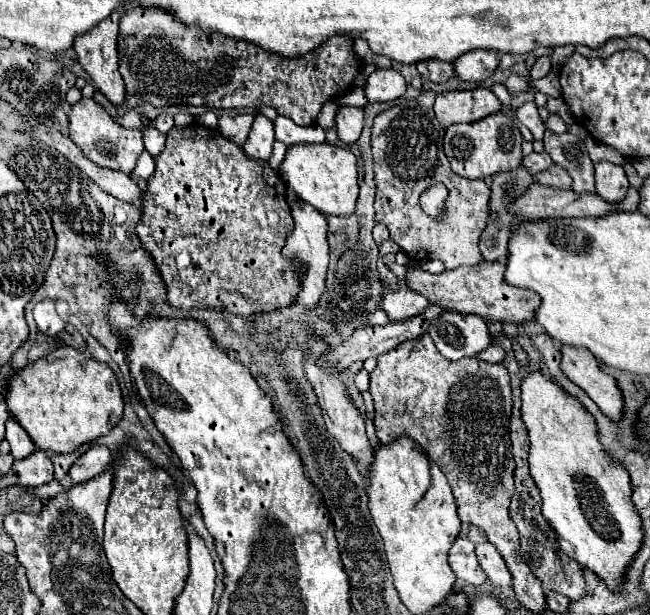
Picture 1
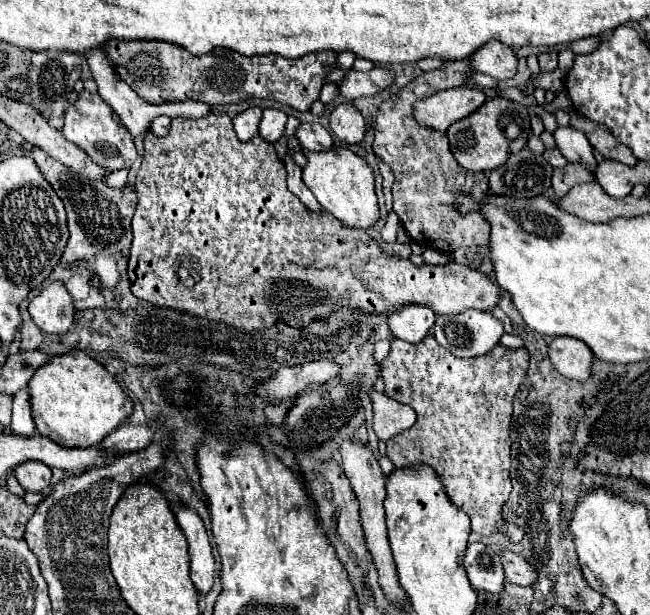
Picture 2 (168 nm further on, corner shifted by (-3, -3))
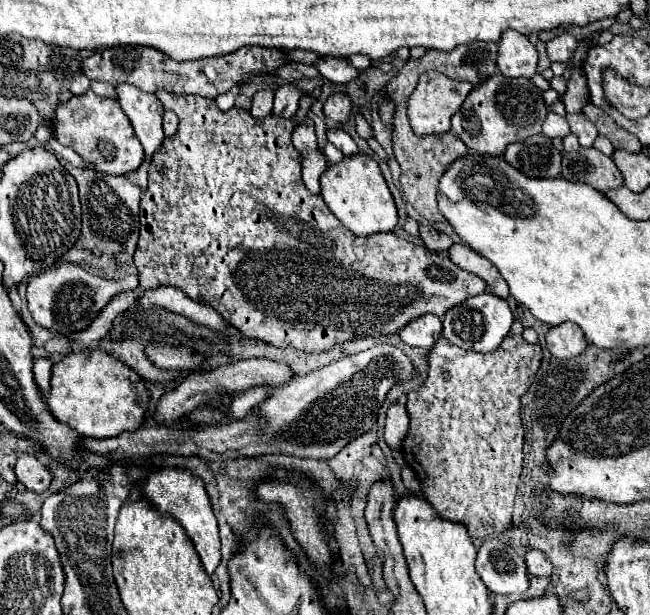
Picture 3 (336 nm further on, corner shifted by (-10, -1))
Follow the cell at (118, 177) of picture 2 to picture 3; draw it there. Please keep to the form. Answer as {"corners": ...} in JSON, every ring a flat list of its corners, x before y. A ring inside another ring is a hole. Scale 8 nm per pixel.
{"corners":[[52,137,46,147,51,149,53,153,63,159,66,159,75,167,94,169,92,163,86,163,73,149,60,144,55,137]]}

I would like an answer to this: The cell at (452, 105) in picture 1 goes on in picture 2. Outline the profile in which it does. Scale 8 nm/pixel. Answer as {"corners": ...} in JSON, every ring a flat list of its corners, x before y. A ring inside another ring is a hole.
{"corners":[[478,88,443,89,427,99,419,99,413,105,413,117,423,127,447,131,457,119,467,117,485,101,485,93]]}

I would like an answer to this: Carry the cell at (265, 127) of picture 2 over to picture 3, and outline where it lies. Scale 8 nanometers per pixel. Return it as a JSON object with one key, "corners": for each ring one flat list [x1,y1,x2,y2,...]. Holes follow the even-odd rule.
{"corners":[[280,87,274,95,274,115,276,117,284,117,284,119,292,119,298,111,298,101,300,95,296,89,292,87]]}

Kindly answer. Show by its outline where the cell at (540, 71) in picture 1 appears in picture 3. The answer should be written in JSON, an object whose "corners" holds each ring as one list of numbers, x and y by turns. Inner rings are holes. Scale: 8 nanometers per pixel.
{"corners":[[560,35,560,37,554,37,552,41,546,43,546,53,548,53,548,59,550,61,568,61,574,51,578,49,578,41,570,35]]}

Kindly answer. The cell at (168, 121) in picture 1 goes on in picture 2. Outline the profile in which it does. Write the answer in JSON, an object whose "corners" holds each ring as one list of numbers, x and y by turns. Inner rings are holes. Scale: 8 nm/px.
{"corners":[[157,117,153,123,151,123,151,131,157,135,157,137,165,137,169,133,169,123,171,119,169,117]]}

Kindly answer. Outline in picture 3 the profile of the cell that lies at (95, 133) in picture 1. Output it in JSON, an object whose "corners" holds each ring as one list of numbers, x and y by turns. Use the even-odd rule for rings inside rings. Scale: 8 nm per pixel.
{"corners":[[88,89,84,95,72,97,58,105,56,109,56,139,72,147,84,161,94,163,98,171,108,175,126,175,130,171,136,171,144,161,144,149,134,135,134,129,128,121,128,117,122,113,116,99,102,99,92,89]]}

